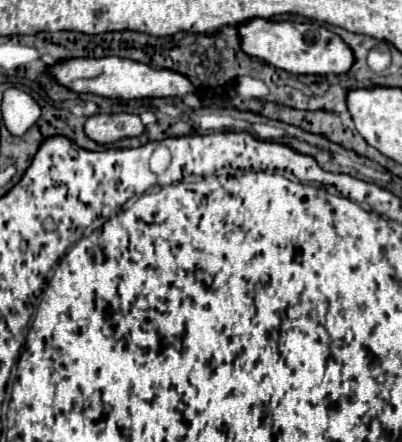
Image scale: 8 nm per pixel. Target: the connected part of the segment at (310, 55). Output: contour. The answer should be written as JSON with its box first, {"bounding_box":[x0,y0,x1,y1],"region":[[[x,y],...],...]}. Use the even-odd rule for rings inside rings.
{"bounding_box":[238,18,354,74],"region":[[[252,18],[238,26],[240,46],[246,54],[258,56],[274,68],[282,68],[290,74],[342,74],[348,72],[354,56],[340,36],[326,30],[316,22],[292,22],[292,20],[264,20]]]}

